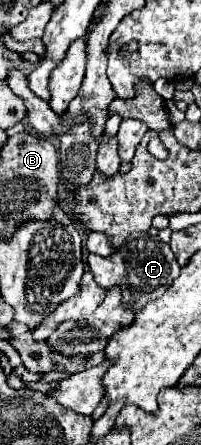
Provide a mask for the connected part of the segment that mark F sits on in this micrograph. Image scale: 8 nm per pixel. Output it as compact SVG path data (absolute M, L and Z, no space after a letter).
M130 235L120 251L112 253L110 257L100 257L100 255L88 255L88 265L90 271L96 279L98 285L102 287L120 287L122 289L122 303L124 307L132 311L140 311L146 303L152 299L158 299L166 287L172 285L172 281L180 275L180 265L176 263L176 257L170 249L170 245L162 243L158 235Z

